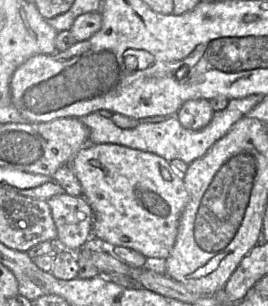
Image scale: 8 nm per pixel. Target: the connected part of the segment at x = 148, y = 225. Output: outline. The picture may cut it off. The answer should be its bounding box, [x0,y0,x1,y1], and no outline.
[69,143,188,259]

